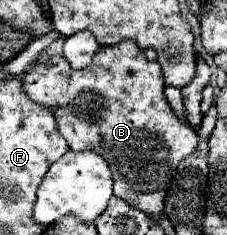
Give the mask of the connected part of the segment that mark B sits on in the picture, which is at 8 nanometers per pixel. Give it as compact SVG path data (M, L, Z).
M120 41L112 47L100 47L92 63L80 71L70 69L64 57L40 55L38 61L24 73L22 91L32 101L52 109L58 121L58 131L68 141L72 151L96 149L102 153L114 175L116 197L124 199L150 217L158 217L164 211L166 189L176 175L178 163L186 159L198 145L198 135L190 125L178 119L168 99L164 97L164 77L160 65L156 61L148 61L144 51L134 41Z

